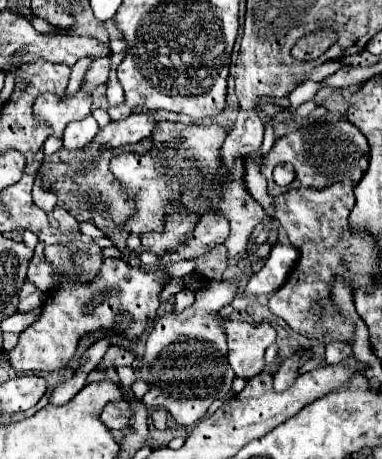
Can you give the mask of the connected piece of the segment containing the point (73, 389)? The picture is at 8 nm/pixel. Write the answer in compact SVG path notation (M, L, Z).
M73 376L71 380L61 380L61 382L51 390L49 404L67 404L77 392L79 392L79 390L77 390L75 376Z

